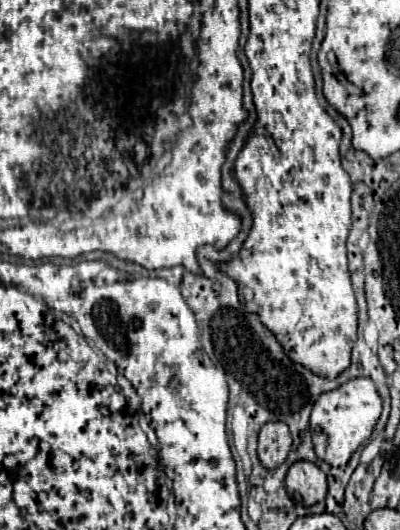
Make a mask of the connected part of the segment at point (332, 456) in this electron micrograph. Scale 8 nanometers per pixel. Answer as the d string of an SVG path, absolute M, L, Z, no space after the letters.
M370 377L350 379L334 391L322 393L314 403L310 415L310 433L314 441L314 451L318 459L330 463L332 467L344 467L354 451L370 437L382 411L382 399Z

